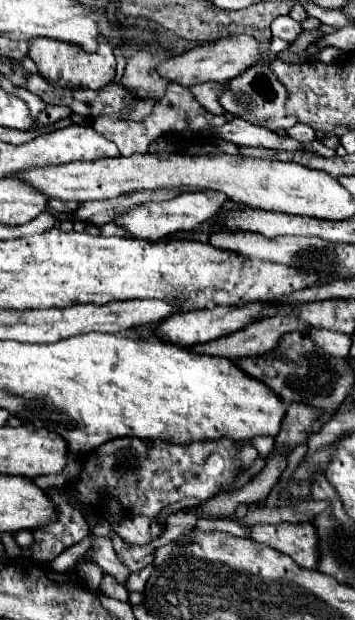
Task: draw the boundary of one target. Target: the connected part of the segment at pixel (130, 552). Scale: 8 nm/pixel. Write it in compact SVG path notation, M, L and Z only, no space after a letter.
M114 532L110 533L109 538L114 542L114 550L116 550L118 558L130 572L140 572L146 564L150 564L154 560L154 546L150 546L150 544L132 546L132 544L120 540L120 536Z

